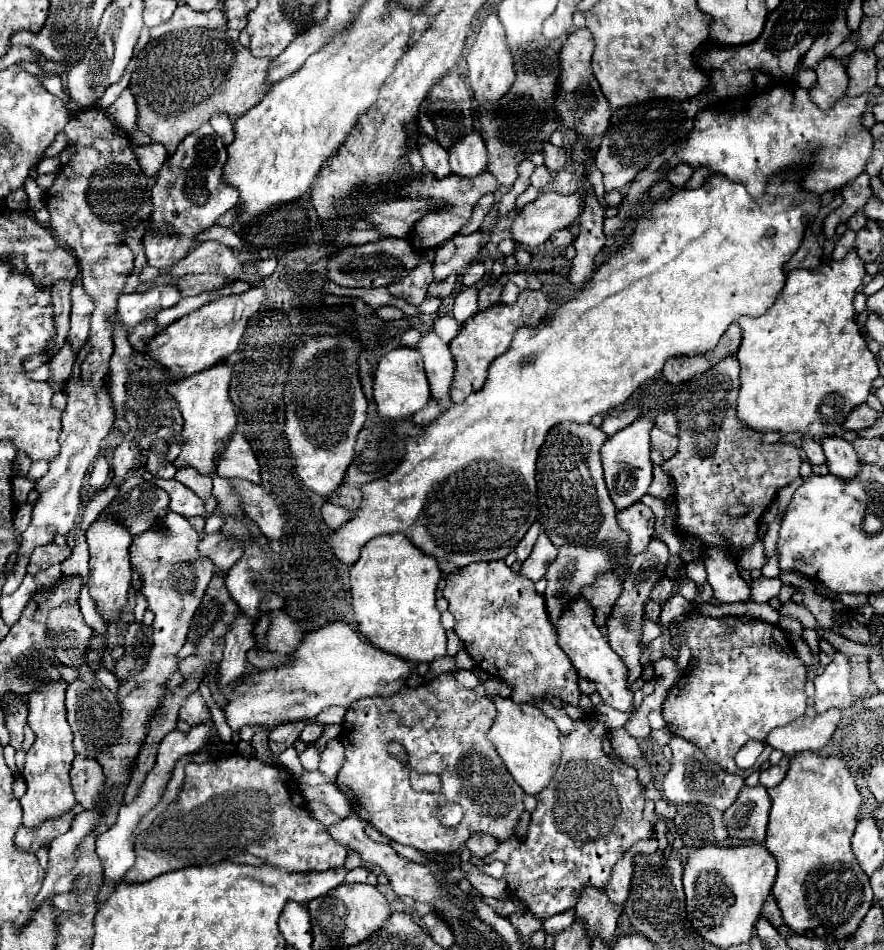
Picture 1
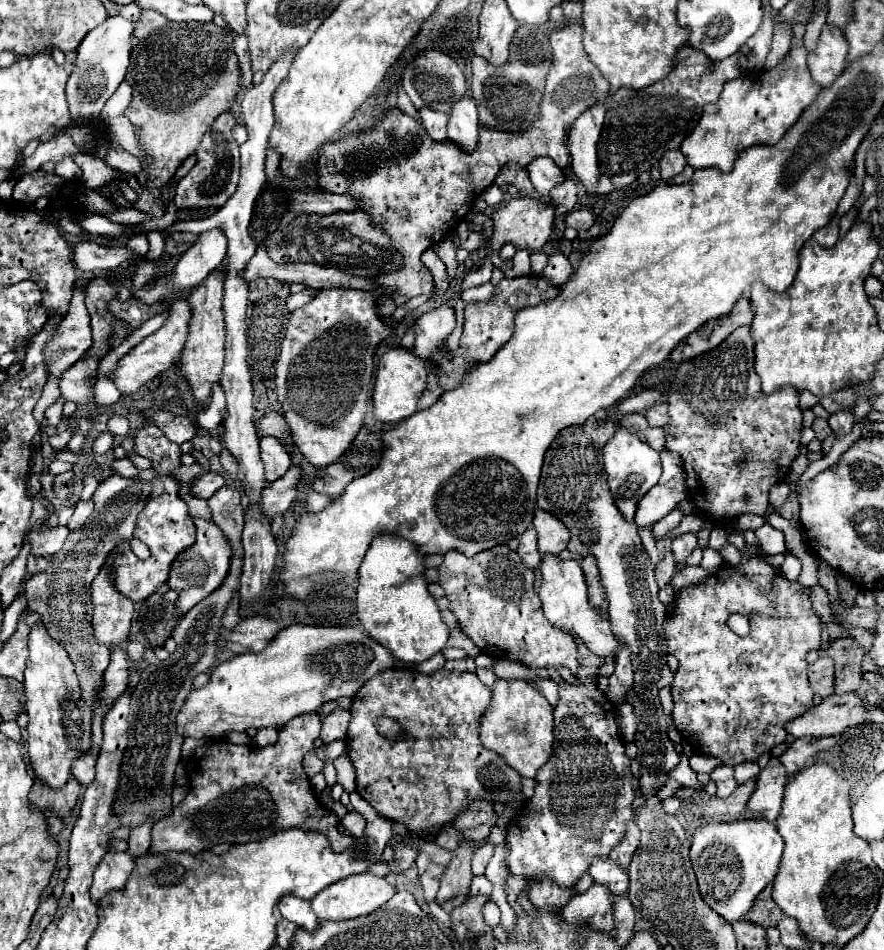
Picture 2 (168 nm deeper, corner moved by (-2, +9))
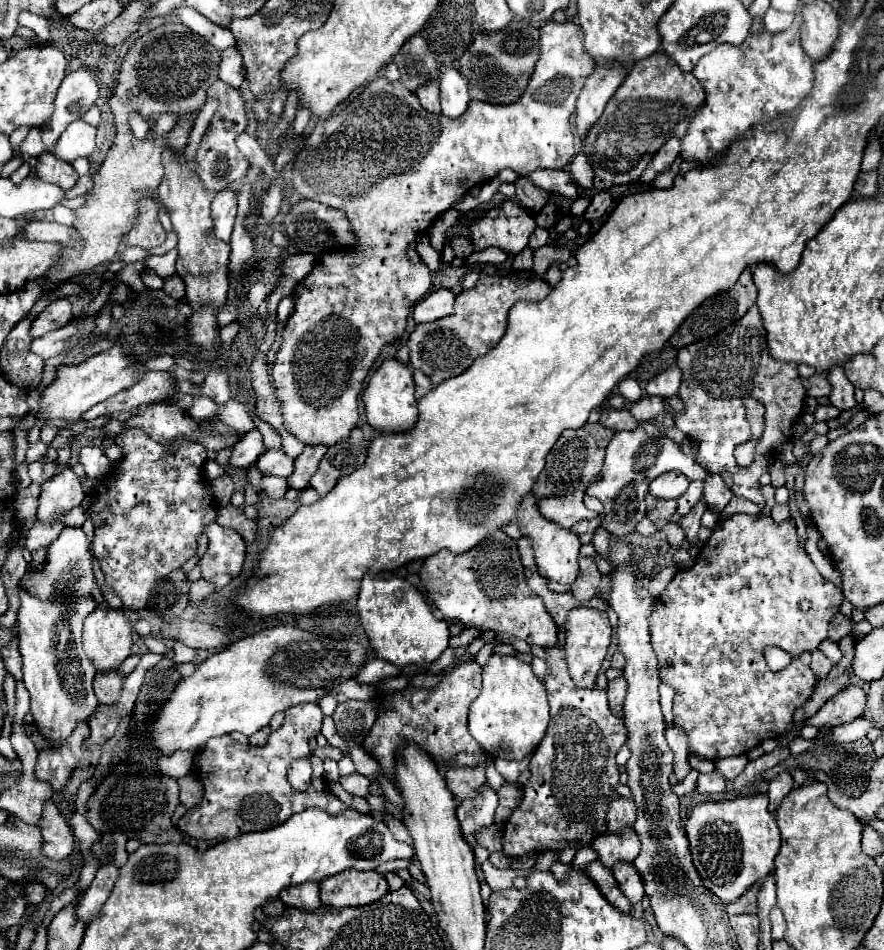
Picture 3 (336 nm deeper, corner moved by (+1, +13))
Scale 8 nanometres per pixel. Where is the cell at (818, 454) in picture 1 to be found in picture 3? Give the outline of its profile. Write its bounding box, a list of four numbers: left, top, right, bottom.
[814,405,840,421]

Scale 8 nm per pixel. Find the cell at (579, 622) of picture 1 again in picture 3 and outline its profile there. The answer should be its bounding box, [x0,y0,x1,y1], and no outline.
[516,495,580,587]

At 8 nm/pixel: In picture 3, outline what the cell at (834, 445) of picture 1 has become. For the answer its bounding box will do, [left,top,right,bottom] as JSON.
[828,367,856,411]

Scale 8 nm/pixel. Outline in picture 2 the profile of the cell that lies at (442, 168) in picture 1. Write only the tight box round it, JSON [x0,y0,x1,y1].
[419,109,447,141]

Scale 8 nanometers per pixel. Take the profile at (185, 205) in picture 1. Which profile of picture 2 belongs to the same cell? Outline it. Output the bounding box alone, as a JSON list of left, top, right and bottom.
[173,113,239,209]

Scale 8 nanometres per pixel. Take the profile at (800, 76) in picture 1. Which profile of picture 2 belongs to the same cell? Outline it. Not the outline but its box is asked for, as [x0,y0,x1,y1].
[805,7,827,53]

